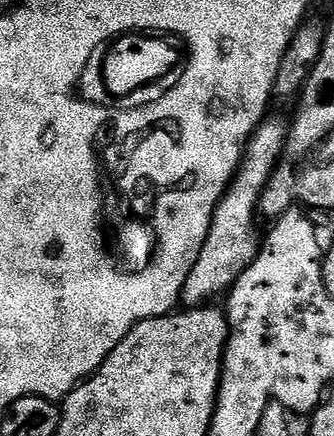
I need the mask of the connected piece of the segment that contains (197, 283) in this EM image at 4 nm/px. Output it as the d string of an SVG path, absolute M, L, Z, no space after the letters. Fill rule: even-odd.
M264 118L247 140L243 162L240 163L239 170L235 172L235 177L231 181L231 186L227 188L215 211L207 240L201 249L201 257L197 257L197 265L193 265L189 273L189 281L185 281L182 302L188 308L206 304L214 300L211 299L214 295L221 294L222 296L224 292L234 287L241 273L259 255L261 231L259 235L258 229L255 228L259 198L263 190L267 188L267 182L271 179L272 173L275 172L284 154L289 130L286 122L282 123L279 119L271 118Z

